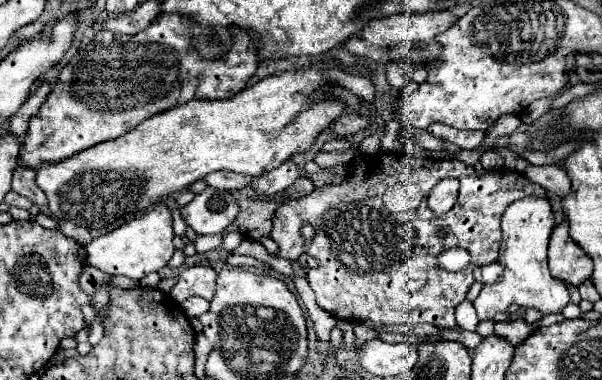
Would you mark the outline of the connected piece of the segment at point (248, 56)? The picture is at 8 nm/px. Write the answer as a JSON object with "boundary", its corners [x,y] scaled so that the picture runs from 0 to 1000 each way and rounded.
{"boundary":[[[261,42],[251,68],[224,95],[194,89],[184,79],[168,79],[158,100],[141,121],[141,132],[128,147],[125,163],[115,163],[88,226],[78,263],[68,274],[65,295],[51,311],[45,358],[42,358],[42,400],[32,411],[32,432],[45,432],[45,442],[65,442],[68,432],[91,432],[121,405],[145,395],[164,374],[204,358],[221,342],[231,321],[251,311],[254,300],[274,295],[287,279],[301,279],[314,263],[374,263],[387,247],[400,242],[410,211],[424,195],[427,147],[417,100],[394,79],[387,89],[384,132],[367,158],[341,158],[317,121],[317,79],[321,58],[304,42]]]}

